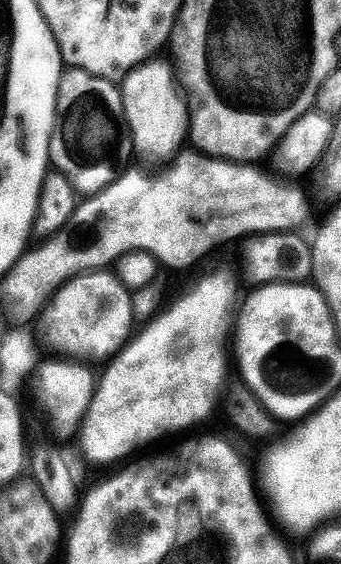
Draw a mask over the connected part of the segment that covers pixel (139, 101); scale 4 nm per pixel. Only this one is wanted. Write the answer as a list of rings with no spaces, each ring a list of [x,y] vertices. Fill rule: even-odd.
[[[155,57],[140,64],[120,83],[126,123],[130,126],[130,140],[134,142],[134,151],[142,154],[146,159],[173,160],[174,156],[183,150],[190,133],[190,109],[175,68],[167,63],[162,60],[162,57]]]

